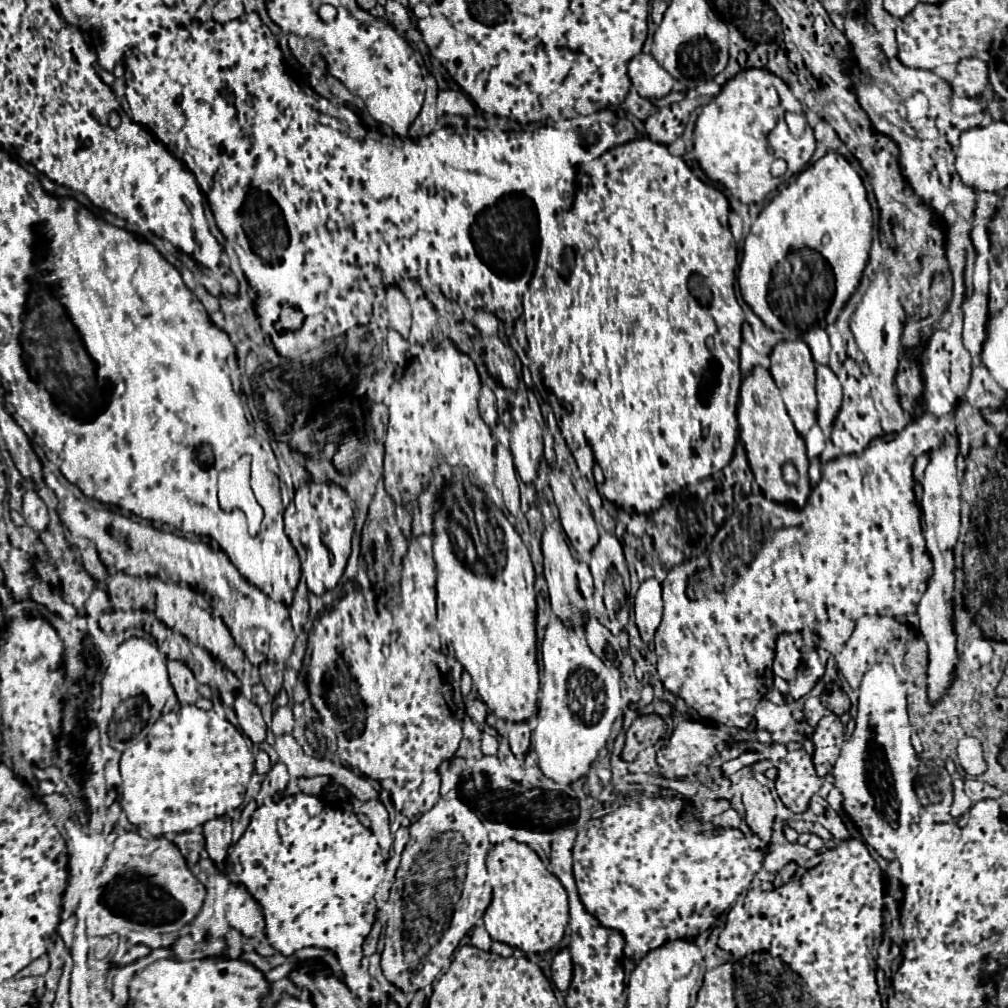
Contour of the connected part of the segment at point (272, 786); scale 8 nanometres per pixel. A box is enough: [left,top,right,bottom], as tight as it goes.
[262,761,290,797]

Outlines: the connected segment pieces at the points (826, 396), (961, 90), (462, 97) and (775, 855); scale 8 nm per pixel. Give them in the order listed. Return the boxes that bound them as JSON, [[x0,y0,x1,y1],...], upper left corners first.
[[816,365,842,437],[950,57,986,97],[436,89,476,115],[762,841,814,871]]

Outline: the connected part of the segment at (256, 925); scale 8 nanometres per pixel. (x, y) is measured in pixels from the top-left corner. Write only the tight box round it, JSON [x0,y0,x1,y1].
[226,885,264,937]

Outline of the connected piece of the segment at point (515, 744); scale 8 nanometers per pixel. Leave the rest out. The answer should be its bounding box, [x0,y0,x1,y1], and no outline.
[508,723,530,755]

